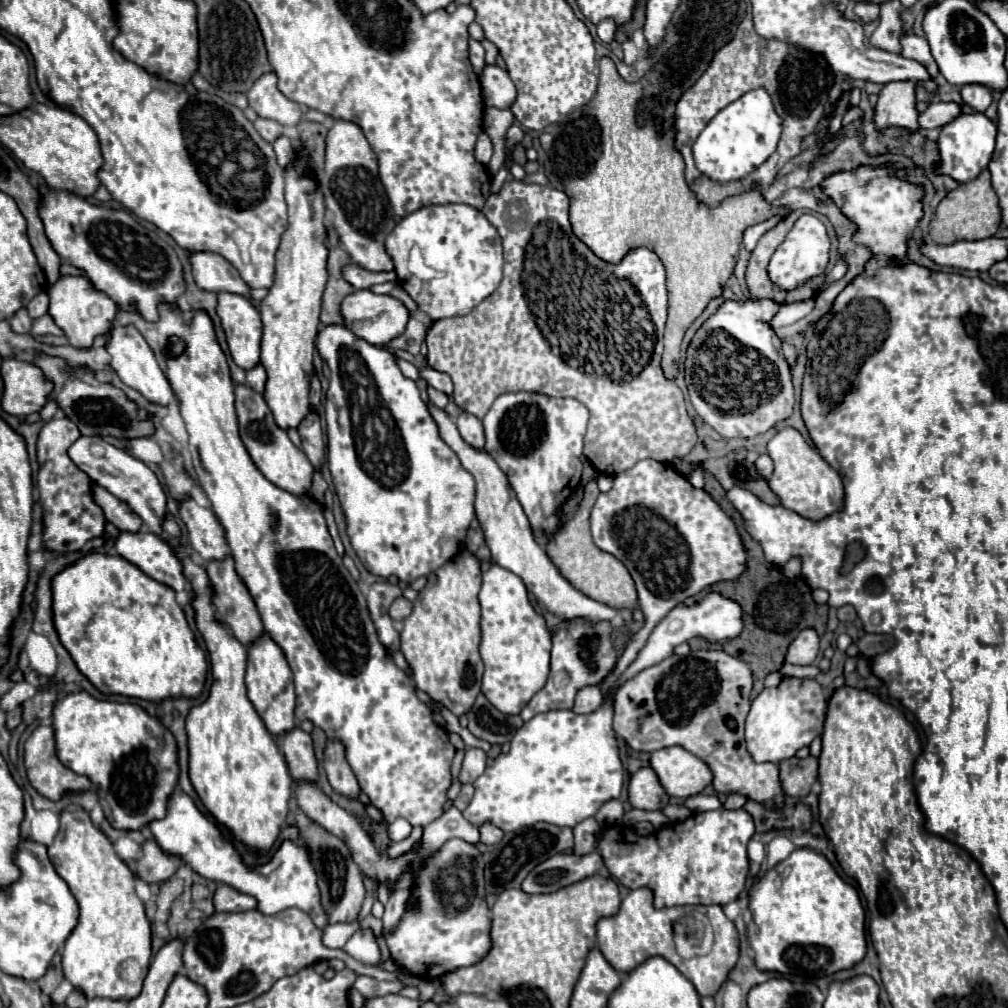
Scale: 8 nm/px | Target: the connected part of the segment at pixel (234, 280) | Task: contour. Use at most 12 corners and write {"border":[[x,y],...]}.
{"border":[[188,251],[200,289],[248,297],[248,285],[222,255]]}

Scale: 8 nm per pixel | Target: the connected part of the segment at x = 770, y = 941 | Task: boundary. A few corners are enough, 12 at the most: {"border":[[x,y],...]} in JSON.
{"border":[[798,847],[746,925],[760,971],[810,981],[866,955],[858,891]]}

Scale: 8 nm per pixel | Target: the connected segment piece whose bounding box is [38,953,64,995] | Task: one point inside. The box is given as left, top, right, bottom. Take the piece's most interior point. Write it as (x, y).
(53, 977)

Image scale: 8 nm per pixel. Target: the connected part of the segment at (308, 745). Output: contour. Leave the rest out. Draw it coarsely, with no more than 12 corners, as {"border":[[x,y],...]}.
{"border":[[284,733],[282,753],[294,779],[318,779],[310,733]]}

